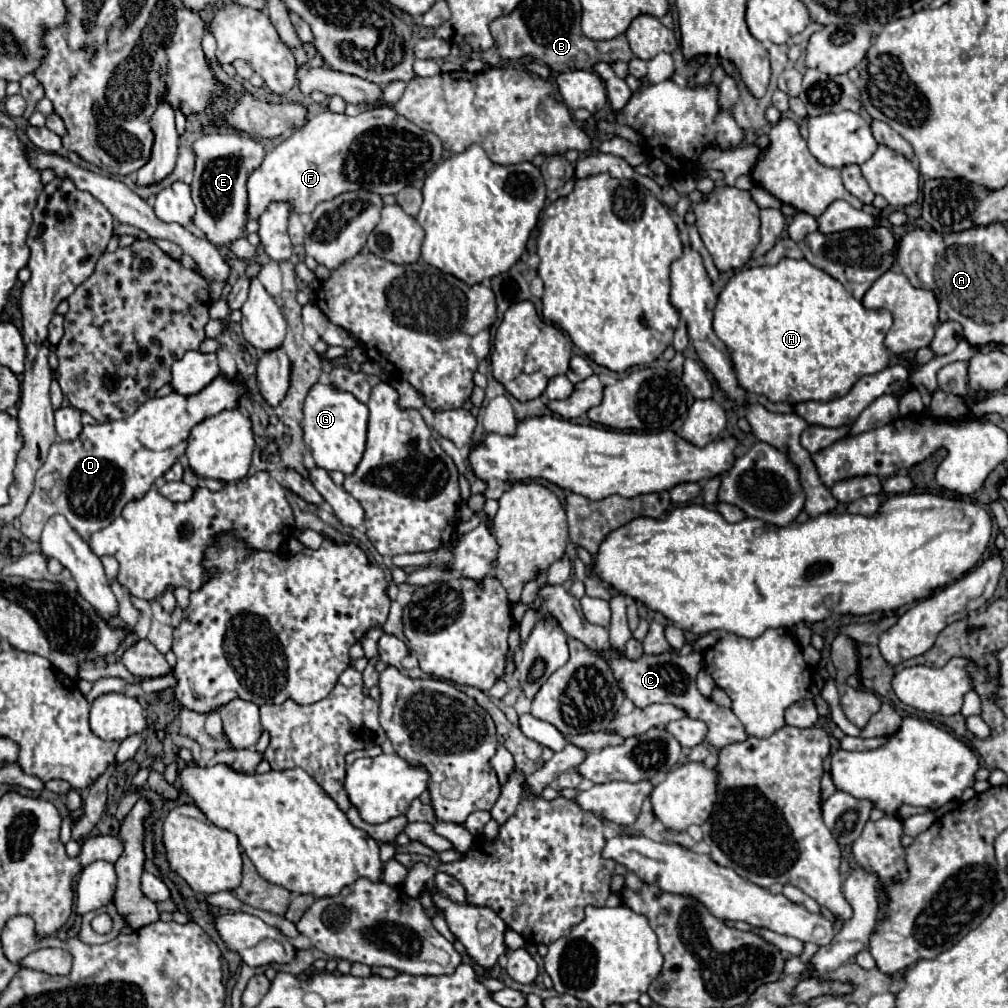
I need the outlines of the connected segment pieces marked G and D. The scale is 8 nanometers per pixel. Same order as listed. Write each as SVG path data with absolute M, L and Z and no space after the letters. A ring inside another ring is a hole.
M316 383L304 401L304 443L310 445L316 465L326 471L352 475L362 459L368 431L368 407L350 393L340 393L330 385Z
M220 373L210 385L206 385L196 395L184 397L178 393L170 393L160 399L150 399L144 405L140 405L140 409L134 415L130 415L126 419L108 421L108 423L100 423L100 425L86 425L76 441L68 441L68 443L56 441L50 447L46 463L36 473L34 491L26 503L24 513L20 515L20 523L22 523L20 531L28 539L38 541L44 521L48 521L48 517L52 517L56 513L62 513L68 519L68 523L74 527L74 531L80 537L88 539L92 533L110 525L120 515L122 507L128 501L142 497L154 485L154 481L158 477L162 477L176 463L176 459L186 451L186 439L194 425L198 425L206 417L212 417L220 411L236 409L242 395L246 395L244 379L226 377L224 373Z

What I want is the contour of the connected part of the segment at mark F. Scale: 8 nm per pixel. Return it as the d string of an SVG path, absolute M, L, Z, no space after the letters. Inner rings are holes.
M372 109L356 117L336 115L322 111L306 121L304 127L294 131L282 143L278 143L248 177L248 217L258 219L270 203L288 203L296 215L310 215L320 201L330 201L346 191L366 189L380 195L398 193L400 189L424 181L426 175L438 165L442 157L442 143L434 133L422 131L412 121L396 115L392 109Z

